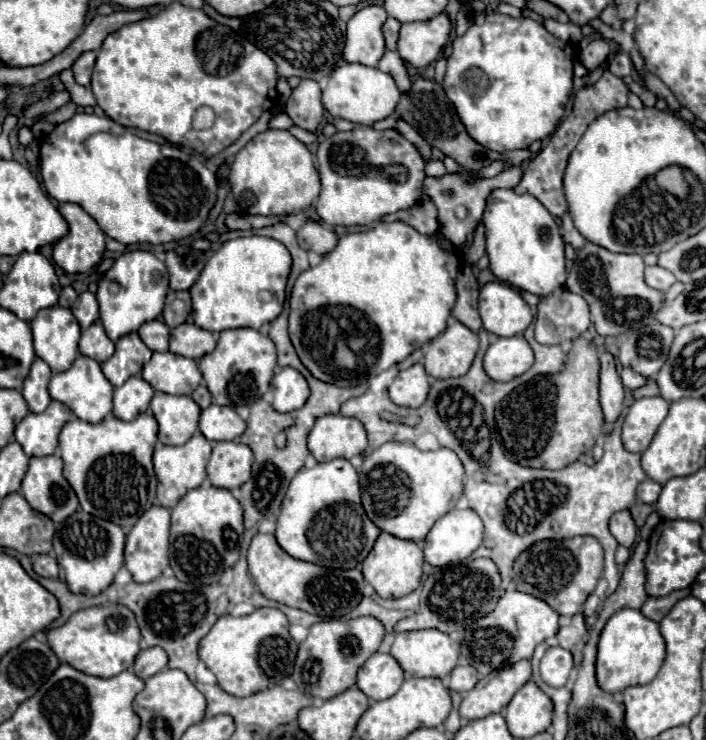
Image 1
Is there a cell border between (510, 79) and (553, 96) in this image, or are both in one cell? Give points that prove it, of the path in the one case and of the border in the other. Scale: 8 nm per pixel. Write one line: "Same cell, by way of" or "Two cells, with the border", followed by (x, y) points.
Same cell, by way of (520, 82), (532, 96), (552, 97)

